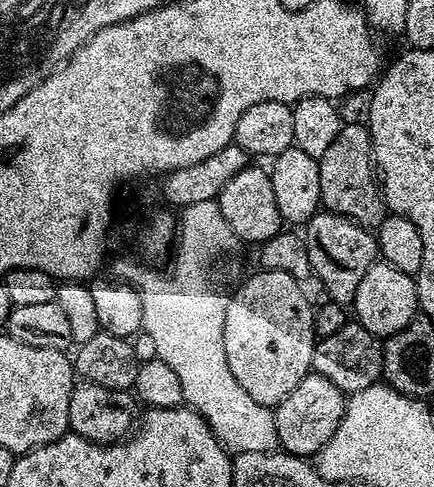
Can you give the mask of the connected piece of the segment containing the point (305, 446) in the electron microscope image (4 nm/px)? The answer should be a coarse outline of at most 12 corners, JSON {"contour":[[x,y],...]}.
{"contour":[[315,371],[275,406],[279,448],[315,458],[346,395]]}

